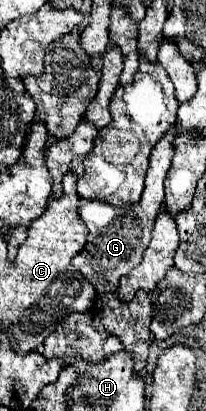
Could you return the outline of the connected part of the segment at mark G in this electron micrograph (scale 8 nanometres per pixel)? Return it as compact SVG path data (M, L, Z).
M177 125L171 127L171 131L167 131L167 135L151 151L151 163L149 163L149 171L145 179L145 189L143 189L141 201L135 203L133 207L111 207L105 203L81 199L79 215L89 227L89 237L87 237L83 251L73 259L73 267L83 269L83 275L91 283L103 283L101 293L115 291L115 283L119 283L123 275L127 275L135 265L141 263L143 251L147 249L147 243L151 239L155 215L163 209L163 199L165 199L163 181L165 181L165 175L171 167L171 159L175 153L175 145L173 145L175 137L177 137Z

